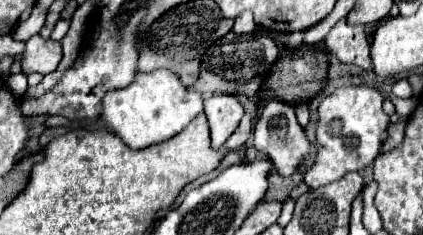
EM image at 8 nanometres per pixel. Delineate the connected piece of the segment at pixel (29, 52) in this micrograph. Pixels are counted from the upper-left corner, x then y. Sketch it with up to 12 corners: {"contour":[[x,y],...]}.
{"contour":[[58,40],[26,42],[24,74],[48,74],[62,60]]}

